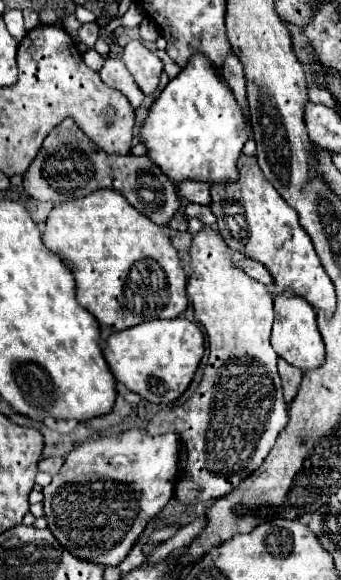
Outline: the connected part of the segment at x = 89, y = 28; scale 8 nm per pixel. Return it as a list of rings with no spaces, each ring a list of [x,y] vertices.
[[[93,21],[93,23],[83,23],[81,29],[79,29],[79,33],[77,33],[79,43],[83,43],[83,45],[87,45],[87,47],[95,47],[95,41],[97,41],[101,29],[103,29],[103,27],[101,27],[97,21]]]

